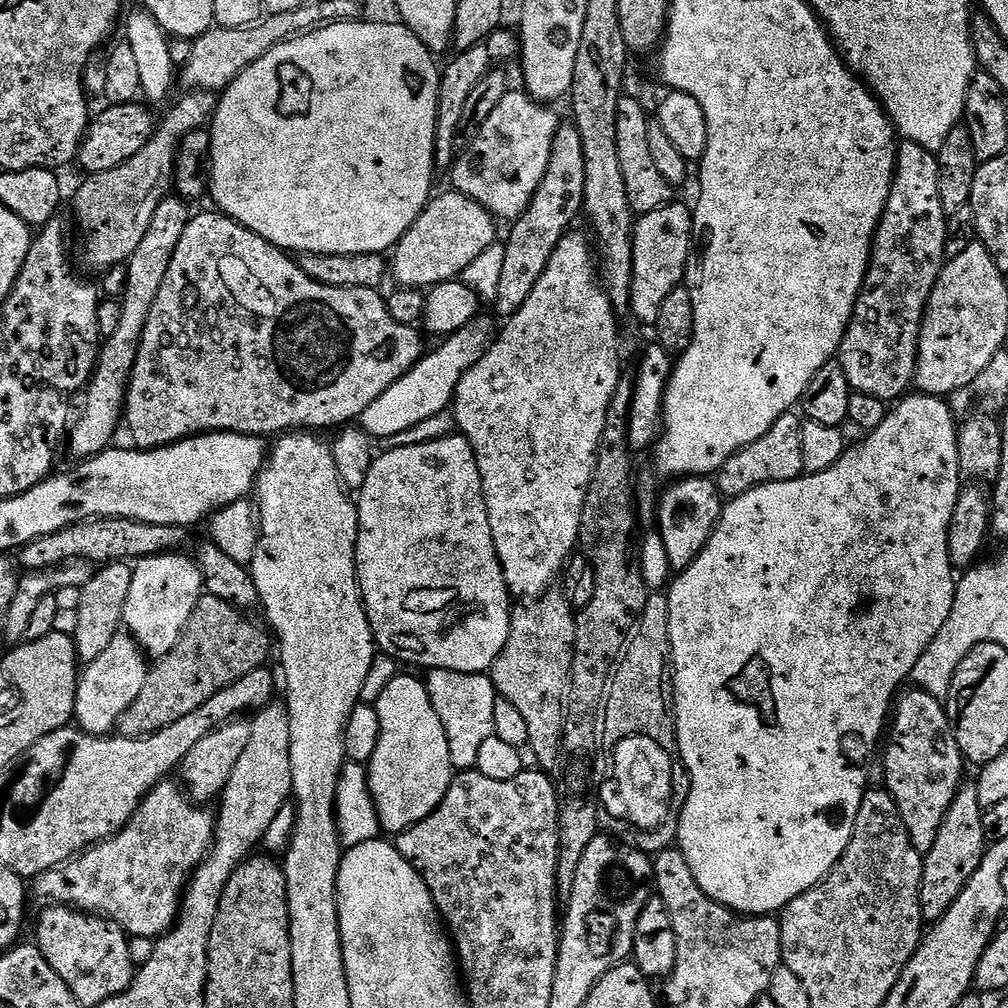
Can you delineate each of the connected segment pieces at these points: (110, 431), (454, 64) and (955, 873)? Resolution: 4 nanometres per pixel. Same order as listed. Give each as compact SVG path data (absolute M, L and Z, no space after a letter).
M169 194L154 210L154 218L142 238L138 250L128 260L128 277L126 290L120 300L122 322L118 322L118 330L103 341L96 358L96 371L86 385L88 397L84 400L84 417L75 421L70 432L72 452L76 458L91 458L104 451L113 443L116 427L121 427L122 417L126 412L128 383L136 365L136 355L140 353L140 338L146 330L146 322L150 318L150 310L154 306L154 298L158 298L158 290L162 290L162 281L166 278L166 270L170 270L170 258L174 258L174 250L178 250L178 241L186 231L190 219L189 201L180 199L179 195Z
M498 30L494 34L490 34L485 40L482 42L478 42L478 46L470 46L470 50L466 50L465 52L457 51L455 53L456 57L453 58L452 61L449 62L448 65L443 65L442 71L440 73L440 89L438 90L438 114L436 115L436 166L437 169L440 170L448 170L451 169L457 155L458 149L456 147L456 139L458 138L458 122L462 122L462 109L466 106L466 98L470 98L470 94L474 91L474 86L478 86L478 82L482 82L482 78L486 78L486 74L490 74L493 70L499 69L501 66L504 66L504 63L507 60L516 60L518 56L518 36L515 31L512 32L504 32L505 30Z
M965 782L960 785L948 817L938 830L938 838L934 838L934 846L930 846L930 850L923 853L924 873L920 887L920 905L925 921L939 922L950 910L950 906L954 906L970 878L974 878L985 851L984 809L980 806L975 783Z

